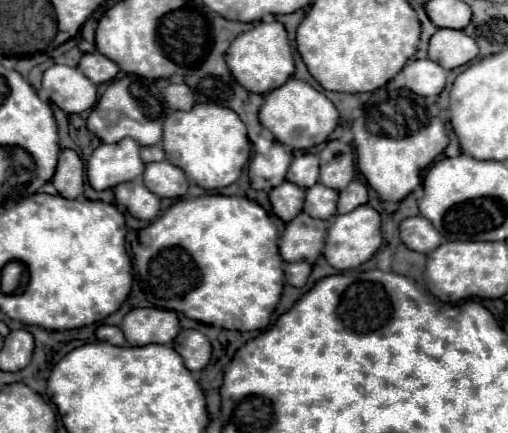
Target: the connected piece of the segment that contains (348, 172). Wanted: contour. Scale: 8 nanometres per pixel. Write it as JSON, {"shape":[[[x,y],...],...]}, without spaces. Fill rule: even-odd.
{"shape":[[[328,141],[320,151],[320,183],[342,191],[354,179],[354,149],[342,141]]]}

